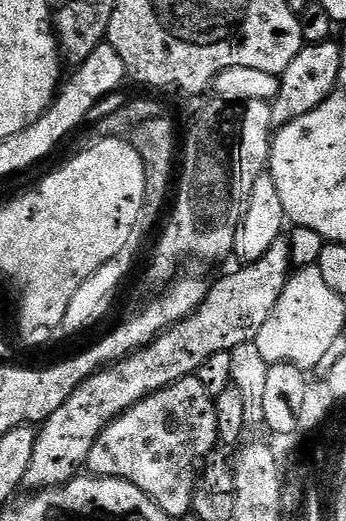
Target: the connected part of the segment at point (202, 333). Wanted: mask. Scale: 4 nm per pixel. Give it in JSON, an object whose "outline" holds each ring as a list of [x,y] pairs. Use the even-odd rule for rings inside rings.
{"outline":[[[279,239],[272,243],[270,250],[262,256],[258,261],[252,261],[243,264],[242,269],[238,269],[235,273],[230,273],[227,277],[222,277],[217,282],[211,284],[208,295],[204,299],[204,303],[200,303],[200,307],[192,314],[188,315],[180,323],[176,323],[171,329],[166,329],[162,332],[155,341],[148,343],[143,349],[137,349],[135,353],[129,353],[124,359],[120,359],[114,365],[107,365],[105,369],[101,369],[99,373],[94,373],[88,379],[84,379],[84,383],[80,383],[80,387],[76,387],[76,391],[72,391],[72,395],[68,395],[68,399],[64,399],[64,403],[60,403],[60,407],[56,407],[56,411],[52,411],[52,415],[47,421],[41,422],[40,428],[37,430],[38,438],[32,447],[32,463],[28,463],[28,471],[24,474],[24,486],[27,490],[37,491],[40,489],[54,489],[58,485],[67,485],[73,477],[79,476],[80,470],[85,466],[88,459],[88,451],[92,451],[92,443],[96,443],[96,439],[100,439],[100,435],[107,427],[112,424],[119,415],[127,413],[131,407],[137,402],[142,401],[145,397],[151,397],[156,391],[168,388],[169,385],[174,385],[178,381],[183,381],[186,377],[195,376],[200,367],[200,363],[204,363],[204,359],[208,359],[208,355],[216,355],[217,353],[228,353],[240,343],[245,341],[253,341],[254,334],[258,332],[258,328],[266,322],[266,316],[272,312],[275,303],[280,299],[280,295],[286,286],[286,278],[292,272],[292,262],[290,259],[290,246],[285,240]]]}

